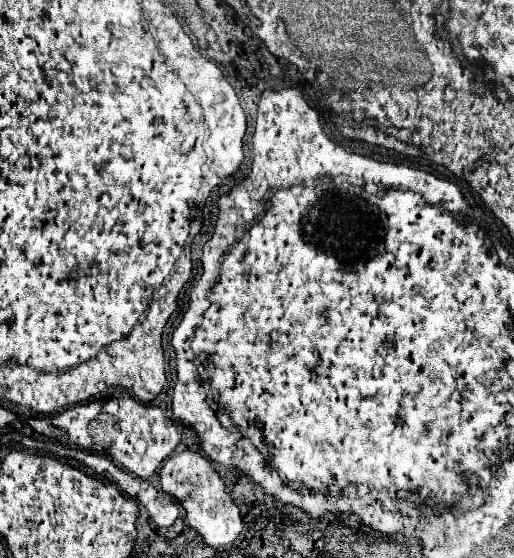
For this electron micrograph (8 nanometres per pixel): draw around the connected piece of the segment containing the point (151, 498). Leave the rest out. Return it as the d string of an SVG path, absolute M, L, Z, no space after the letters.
M141 480L141 494L137 496L137 502L145 506L157 526L171 526L175 518L179 516L177 504L173 498L165 492L157 492L155 486Z

